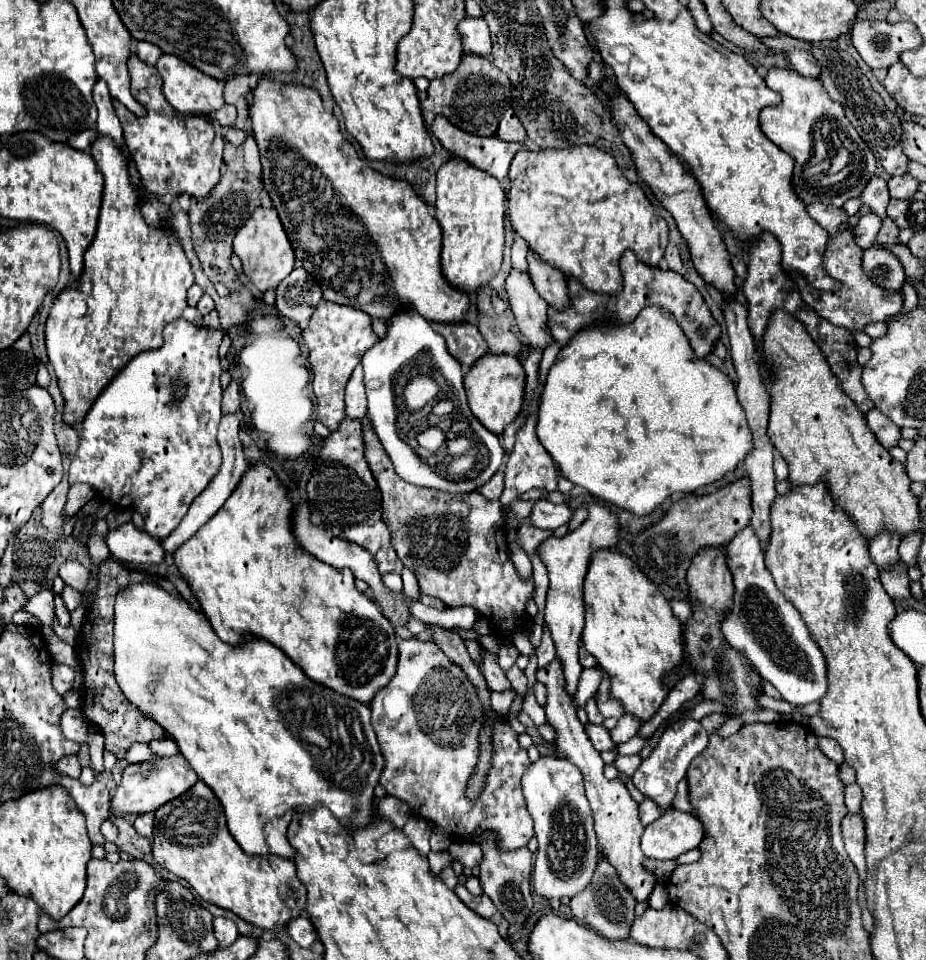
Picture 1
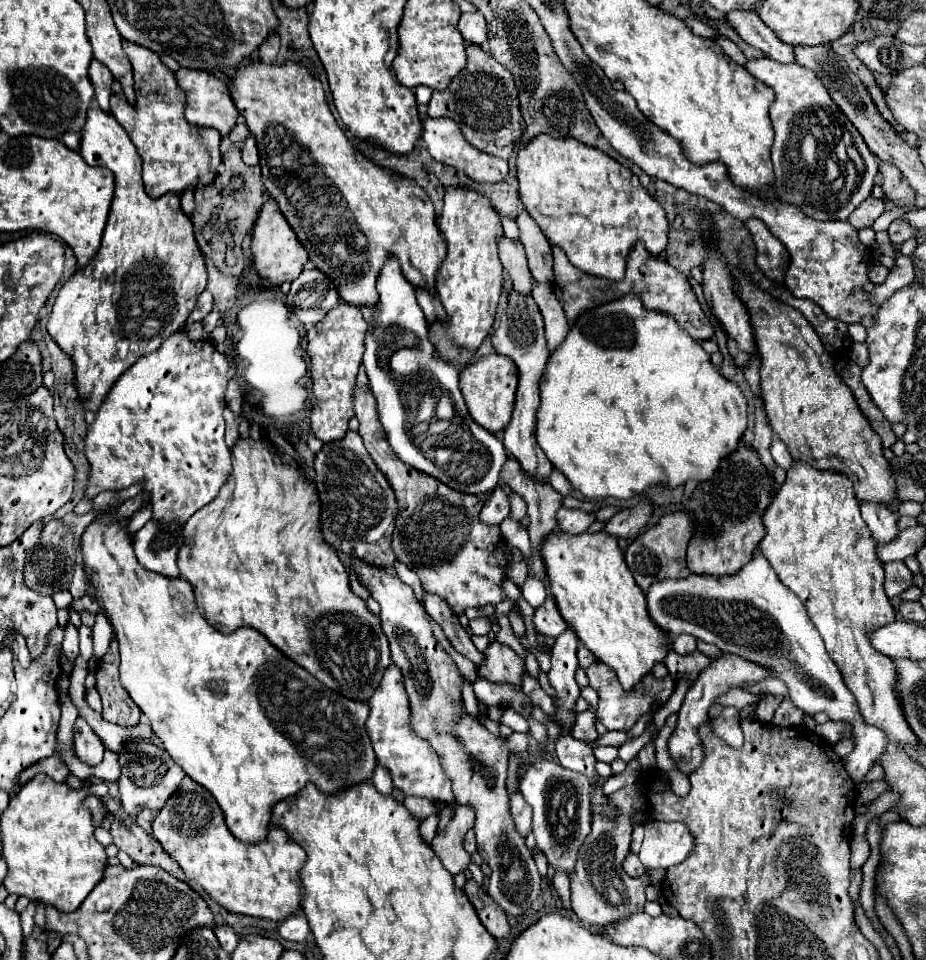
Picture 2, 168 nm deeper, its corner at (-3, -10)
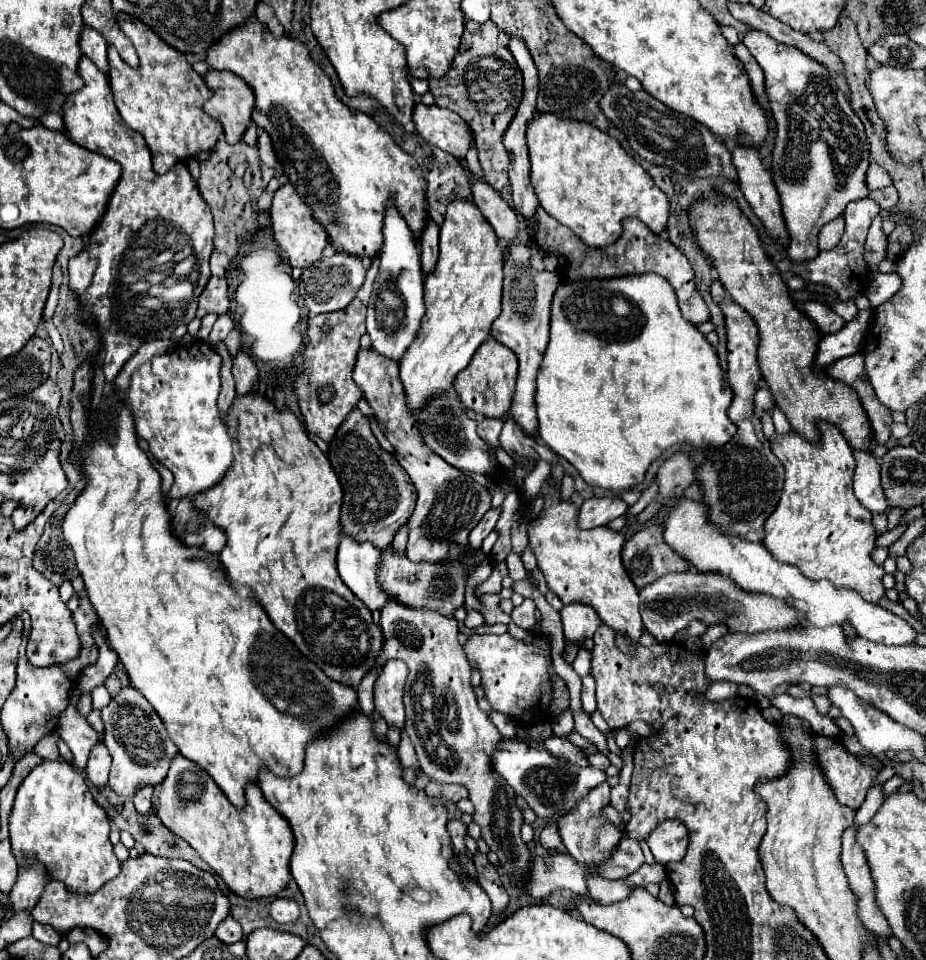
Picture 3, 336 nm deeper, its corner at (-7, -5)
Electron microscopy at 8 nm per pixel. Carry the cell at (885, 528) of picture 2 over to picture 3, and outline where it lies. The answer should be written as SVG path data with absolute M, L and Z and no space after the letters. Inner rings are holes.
M854 451L854 493L858 501L872 513L888 513L888 503L880 485L880 463L868 451Z

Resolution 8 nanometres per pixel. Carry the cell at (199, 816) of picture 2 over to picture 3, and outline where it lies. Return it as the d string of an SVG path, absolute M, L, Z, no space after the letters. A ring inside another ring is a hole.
M178 753L174 757L174 763L170 763L170 771L168 771L166 779L158 787L154 787L152 803L154 803L156 815L162 819L162 823L172 833L176 833L184 841L188 841L196 849L196 853L212 867L214 873L218 873L226 881L226 885L234 893L238 893L242 897L276 897L292 879L292 875L288 871L288 861L294 851L292 829L286 823L286 819L282 815L278 815L278 811L274 811L270 807L270 803L266 803L258 783L248 783L246 795L248 795L248 807L236 809L202 767L198 767L190 759L184 759Z

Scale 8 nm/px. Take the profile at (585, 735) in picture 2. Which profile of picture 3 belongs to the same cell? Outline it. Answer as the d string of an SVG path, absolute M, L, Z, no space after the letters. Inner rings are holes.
M592 675L582 677L582 707L586 713L592 713L596 709L596 683Z

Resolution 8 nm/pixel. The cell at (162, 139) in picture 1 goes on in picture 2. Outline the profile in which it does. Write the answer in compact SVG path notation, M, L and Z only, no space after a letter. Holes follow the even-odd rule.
M124 40L124 52L134 68L134 92L136 108L132 108L124 96L110 98L112 116L128 132L130 140L142 158L142 180L150 198L164 194L182 194L190 186L210 186L216 178L216 170L222 162L220 154L220 132L200 128L184 120L184 92L174 80L174 72L166 68L158 54L138 48L138 44Z

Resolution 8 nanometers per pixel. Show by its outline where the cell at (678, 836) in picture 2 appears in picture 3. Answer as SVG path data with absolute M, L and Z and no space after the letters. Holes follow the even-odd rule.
M666 819L650 833L646 843L660 865L666 865L670 861L680 861L686 855L688 829L678 819Z

